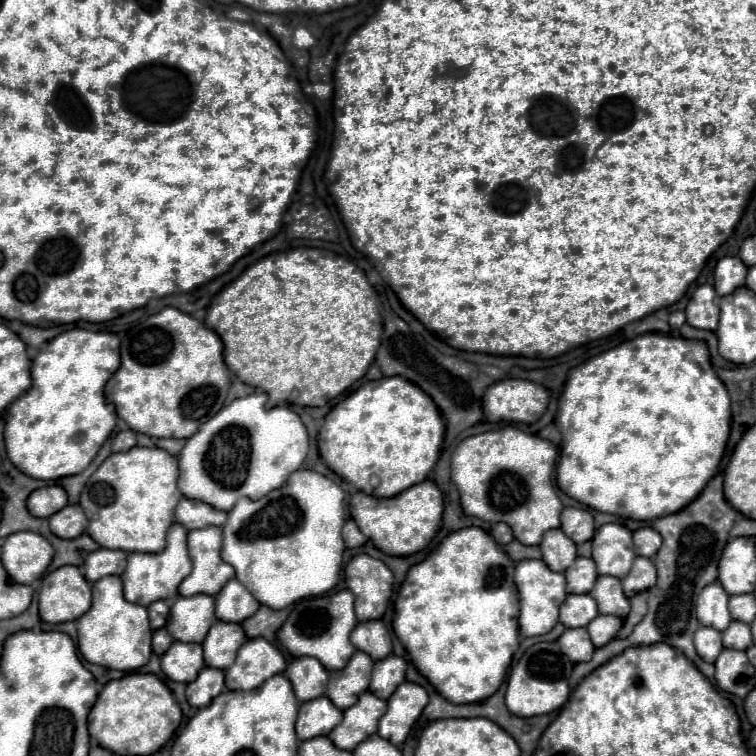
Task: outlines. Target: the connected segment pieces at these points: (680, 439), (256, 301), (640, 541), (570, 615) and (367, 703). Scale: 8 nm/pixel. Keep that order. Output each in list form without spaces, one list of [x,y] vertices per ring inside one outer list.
[[[645,333],[571,369],[554,424],[563,433],[557,465],[559,489],[591,509],[651,521],[681,511],[717,473],[731,429],[731,401],[711,367],[705,341]]]
[[[299,247],[289,249],[289,251],[277,251],[277,253],[269,253],[267,257],[259,259],[255,265],[247,267],[241,277],[237,277],[233,283],[229,283],[225,289],[221,289],[209,309],[207,309],[207,317],[205,317],[205,325],[209,329],[213,329],[221,341],[223,341],[223,357],[227,367],[247,385],[263,389],[269,395],[269,401],[273,405],[301,405],[301,407],[323,407],[327,401],[335,399],[337,395],[341,395],[345,389],[349,389],[357,379],[361,379],[369,365],[375,359],[375,353],[381,345],[381,333],[383,333],[383,325],[378,307],[378,293],[369,284],[365,273],[351,261],[339,257],[339,255],[327,250],[315,247]]]
[[[641,527],[633,533],[635,553],[641,557],[653,559],[661,547],[661,535],[653,527]]]
[[[567,595],[559,607],[559,621],[565,627],[587,627],[597,615],[597,603],[591,595]]]
[[[371,691],[359,695],[359,703],[343,711],[343,721],[331,731],[329,739],[345,751],[353,751],[363,739],[377,733],[377,723],[387,711],[387,703]]]

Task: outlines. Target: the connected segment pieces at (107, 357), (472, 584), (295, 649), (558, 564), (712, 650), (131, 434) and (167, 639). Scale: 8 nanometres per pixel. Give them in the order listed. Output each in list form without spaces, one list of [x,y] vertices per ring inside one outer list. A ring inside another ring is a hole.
[[[69,329],[37,353],[31,389],[7,409],[7,457],[19,471],[33,479],[53,481],[77,475],[93,461],[118,419],[117,407],[107,403],[103,389],[120,366],[120,344],[115,333]]]
[[[467,527],[467,529],[459,529],[455,533],[449,533],[429,557],[425,557],[421,563],[413,565],[409,569],[401,589],[399,589],[399,595],[395,599],[393,631],[395,631],[397,639],[403,643],[403,647],[407,650],[413,665],[417,667],[417,671],[423,677],[427,677],[427,681],[451,703],[477,703],[477,701],[483,701],[483,699],[491,697],[505,679],[505,673],[507,673],[507,667],[513,659],[513,653],[519,647],[519,623],[517,623],[517,619],[519,619],[519,591],[515,587],[513,573],[515,573],[515,563],[507,557],[503,547],[499,547],[499,543],[495,543],[495,539],[491,539],[491,535],[487,531],[483,531],[481,527]]]
[[[343,589],[331,595],[303,599],[295,603],[289,619],[279,629],[279,641],[293,657],[307,655],[307,657],[319,659],[323,667],[327,667],[329,671],[343,669],[347,665],[347,659],[351,659],[355,651],[355,647],[349,641],[349,635],[357,625],[353,601],[355,601],[355,595],[351,595],[349,589]]]
[[[561,529],[547,531],[547,535],[543,535],[539,549],[543,553],[543,561],[547,563],[547,567],[559,573],[563,573],[577,557],[575,543]]]
[[[699,627],[695,631],[695,647],[697,647],[697,653],[703,661],[715,663],[719,651],[723,649],[721,633],[715,631],[713,627]]]
[[[131,429],[119,431],[111,441],[113,451],[127,451],[127,449],[131,449],[135,445],[137,445],[137,439],[135,439],[135,431],[131,431]]]
[[[161,627],[159,631],[153,633],[153,651],[155,651],[157,655],[163,655],[171,643],[173,643],[173,639],[171,639],[171,635],[167,633],[165,627]]]

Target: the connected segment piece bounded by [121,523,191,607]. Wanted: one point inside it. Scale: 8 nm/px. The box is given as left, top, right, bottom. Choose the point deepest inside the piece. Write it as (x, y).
(150, 577)

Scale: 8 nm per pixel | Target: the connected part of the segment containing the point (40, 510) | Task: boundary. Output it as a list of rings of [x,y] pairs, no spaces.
[[[49,485],[33,491],[27,501],[27,509],[33,517],[51,517],[67,505],[67,493],[61,485]]]

